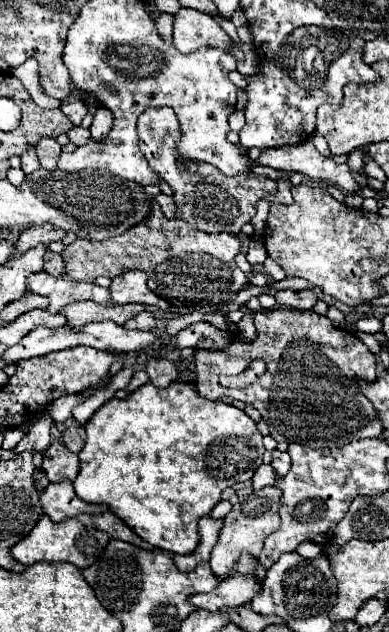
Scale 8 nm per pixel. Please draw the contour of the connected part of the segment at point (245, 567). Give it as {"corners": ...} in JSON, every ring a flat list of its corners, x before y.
{"corners":[[240,556,238,564,236,564,236,570,242,572,242,574,254,574,256,578,262,578,262,580,264,580,264,572,266,572,266,570,258,564,258,560,252,558,252,556]]}

